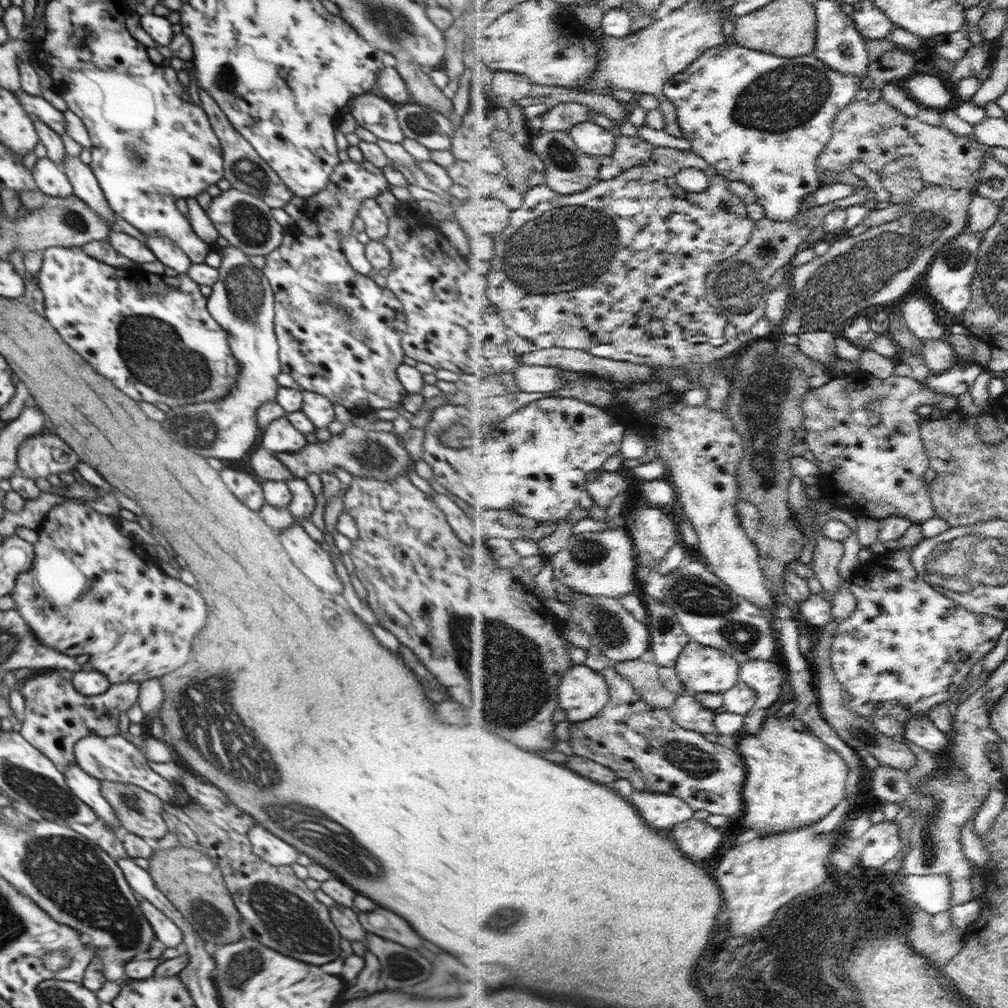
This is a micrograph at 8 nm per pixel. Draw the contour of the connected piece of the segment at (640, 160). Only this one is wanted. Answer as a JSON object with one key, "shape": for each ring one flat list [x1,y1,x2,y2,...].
{"shape":[[637,134,635,136,620,135,616,140,616,154,613,160,627,171,649,161,654,157,656,148,654,144,650,144,648,140,644,140]]}

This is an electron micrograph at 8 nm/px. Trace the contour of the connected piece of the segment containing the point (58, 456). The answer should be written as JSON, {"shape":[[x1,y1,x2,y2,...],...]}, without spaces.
{"shape":[[44,431,24,439,17,450,18,474,24,475,28,480,38,480,38,477,47,480,49,474,60,474,70,472,80,461,77,452,56,432]]}

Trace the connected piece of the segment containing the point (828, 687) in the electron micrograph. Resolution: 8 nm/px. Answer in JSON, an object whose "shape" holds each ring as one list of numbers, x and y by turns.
{"shape":[[833,621,830,625,820,629,817,632,816,644,813,648,814,662,819,668,818,689,821,694,821,707,824,716,831,722,831,725,842,735,842,738,852,745,864,756,866,752,870,752,870,756,874,755,880,759,882,765,890,765,892,768,900,770,910,770,916,768,916,753,912,752,912,748,905,744,904,741,894,740,890,736,886,736,880,731,878,723,871,716,864,716,856,712,850,702,846,702,847,688,843,682,840,682,837,672,833,668,833,644,835,634,838,631,839,624]]}

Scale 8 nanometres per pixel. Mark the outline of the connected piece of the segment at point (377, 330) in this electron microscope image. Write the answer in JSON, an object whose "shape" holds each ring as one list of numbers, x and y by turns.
{"shape":[[351,159,347,162,340,161,332,171,328,184,324,191,320,191,314,196,304,199,302,207,306,218,309,218,314,224,317,224,318,236,312,238,283,238,282,244,275,248,270,254,265,256,265,266,261,269,265,278,269,281,270,290,274,295,275,306,275,333,279,344,279,359,284,365,282,372,288,372,294,377,294,380,303,388,303,391,315,392,325,396,333,403,340,403,346,408,354,409,356,407,368,407,370,409,393,408,398,409,402,399,408,394,407,390,402,386,402,383,397,377,397,368,404,362,404,349,401,345,404,329,407,324,404,322,404,309,398,297,388,288,380,288,374,280,366,275,362,275,350,266,344,253,342,253,341,236,345,234,355,233,352,230,352,221,357,217,361,202,365,198,375,199,381,192,390,191,392,186,384,177,381,168,374,166,371,162,364,160,363,162,354,162]]}

